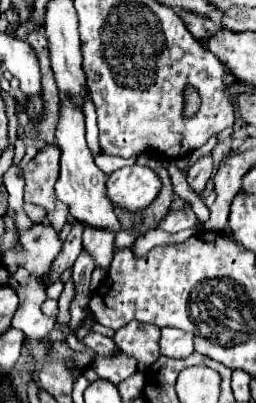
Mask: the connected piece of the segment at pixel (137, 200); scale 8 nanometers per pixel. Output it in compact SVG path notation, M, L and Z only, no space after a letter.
M141 164L125 166L109 174L107 178L107 198L121 208L131 212L149 206L161 190L159 176Z

